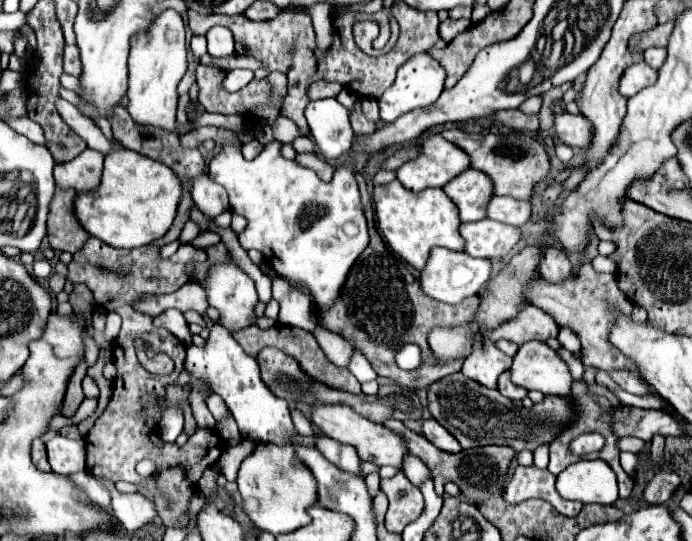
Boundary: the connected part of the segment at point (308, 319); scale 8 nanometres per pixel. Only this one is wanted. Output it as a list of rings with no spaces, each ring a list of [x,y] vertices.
[[[274,278],[272,280],[272,298],[278,300],[278,304],[280,304],[278,322],[282,322],[286,326],[304,328],[304,330],[316,328],[318,322],[314,316],[314,304],[298,288],[292,288],[282,278]]]

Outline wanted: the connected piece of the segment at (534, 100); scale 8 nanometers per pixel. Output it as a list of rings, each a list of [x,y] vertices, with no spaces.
[[[532,96],[524,101],[520,106],[520,110],[525,114],[538,114],[542,105],[542,99],[540,96]]]

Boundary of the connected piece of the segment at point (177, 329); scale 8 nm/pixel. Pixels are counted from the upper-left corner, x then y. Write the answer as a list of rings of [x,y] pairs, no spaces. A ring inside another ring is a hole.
[[[174,308],[172,310],[164,310],[162,314],[158,314],[154,318],[154,324],[166,328],[168,332],[172,332],[184,344],[192,344],[192,334],[190,334],[188,324],[186,324],[186,320],[184,320],[180,310],[174,310]]]

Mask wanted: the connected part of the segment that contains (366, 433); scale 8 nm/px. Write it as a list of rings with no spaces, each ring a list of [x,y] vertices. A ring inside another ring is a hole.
[[[314,404],[312,406],[312,422],[314,426],[326,434],[328,438],[334,438],[342,444],[350,444],[358,450],[362,460],[374,462],[376,466],[396,466],[402,468],[404,458],[410,454],[406,448],[406,442],[402,440],[402,436],[398,436],[394,430],[376,424],[360,414],[356,414],[354,410],[350,410],[348,406],[340,406],[340,404]]]

